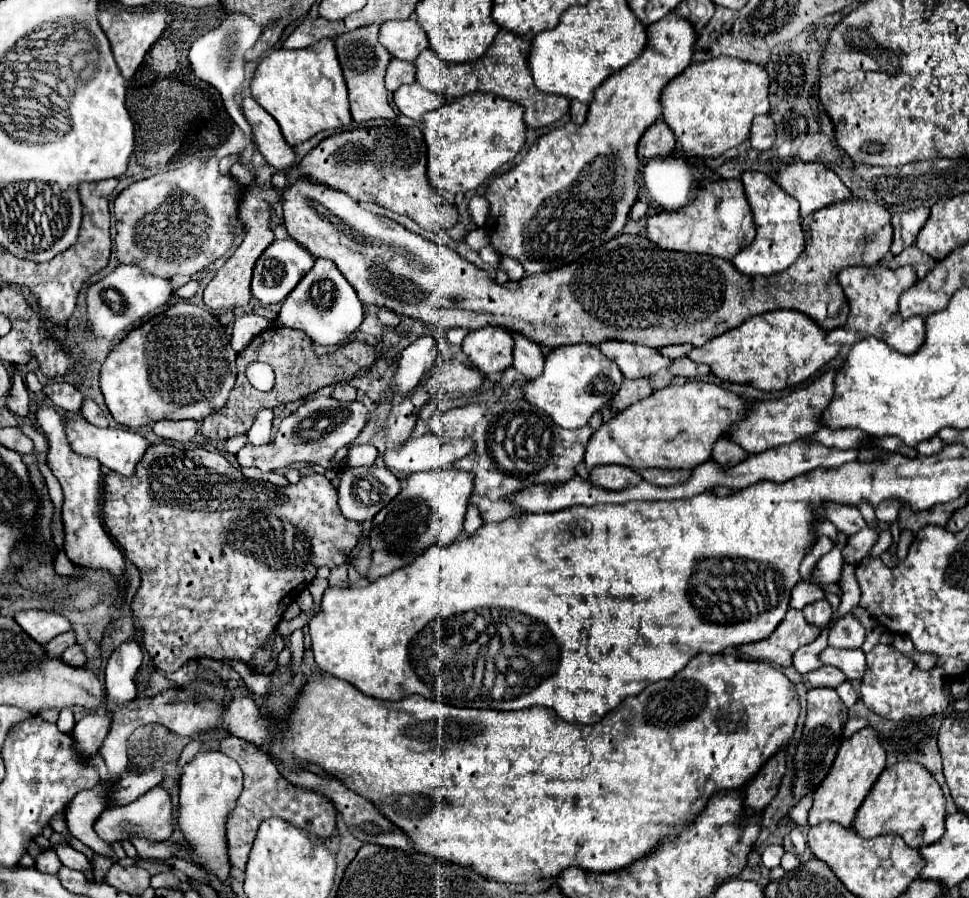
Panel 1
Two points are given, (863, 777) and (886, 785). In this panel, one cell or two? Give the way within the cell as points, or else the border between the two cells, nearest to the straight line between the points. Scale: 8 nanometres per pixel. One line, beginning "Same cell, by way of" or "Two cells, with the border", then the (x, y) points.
Two cells, with the border (856, 817), (856, 813), (864, 802), (866, 795), (868, 795), (870, 789), (872, 789), (874, 783), (876, 783), (878, 777), (887, 766)

